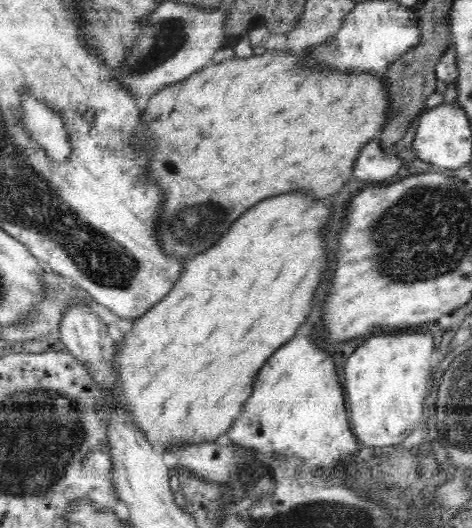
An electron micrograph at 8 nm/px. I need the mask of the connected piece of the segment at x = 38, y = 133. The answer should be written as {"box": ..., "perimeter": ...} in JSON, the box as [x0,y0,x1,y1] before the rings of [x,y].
{"box":[20,94,72,165],"perimeter":[[[22,94],[20,106],[22,128],[26,134],[44,148],[52,162],[58,165],[66,163],[70,159],[72,146],[62,115],[50,110],[44,101],[34,98],[32,94]]]}

